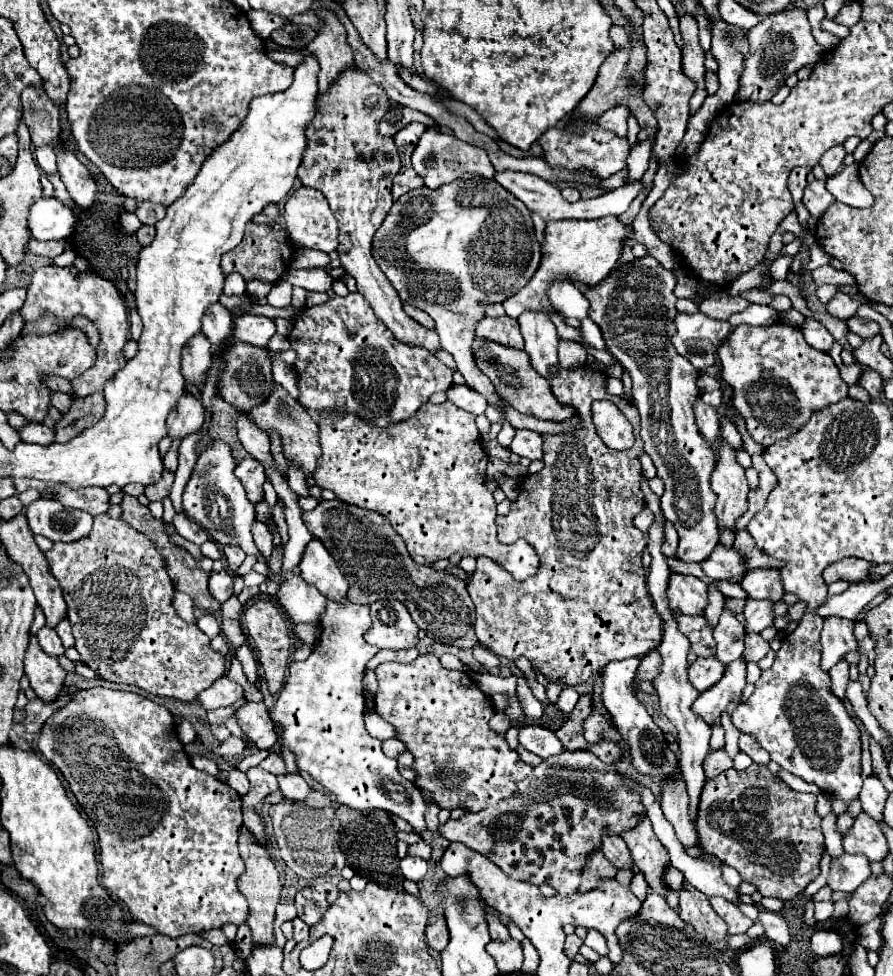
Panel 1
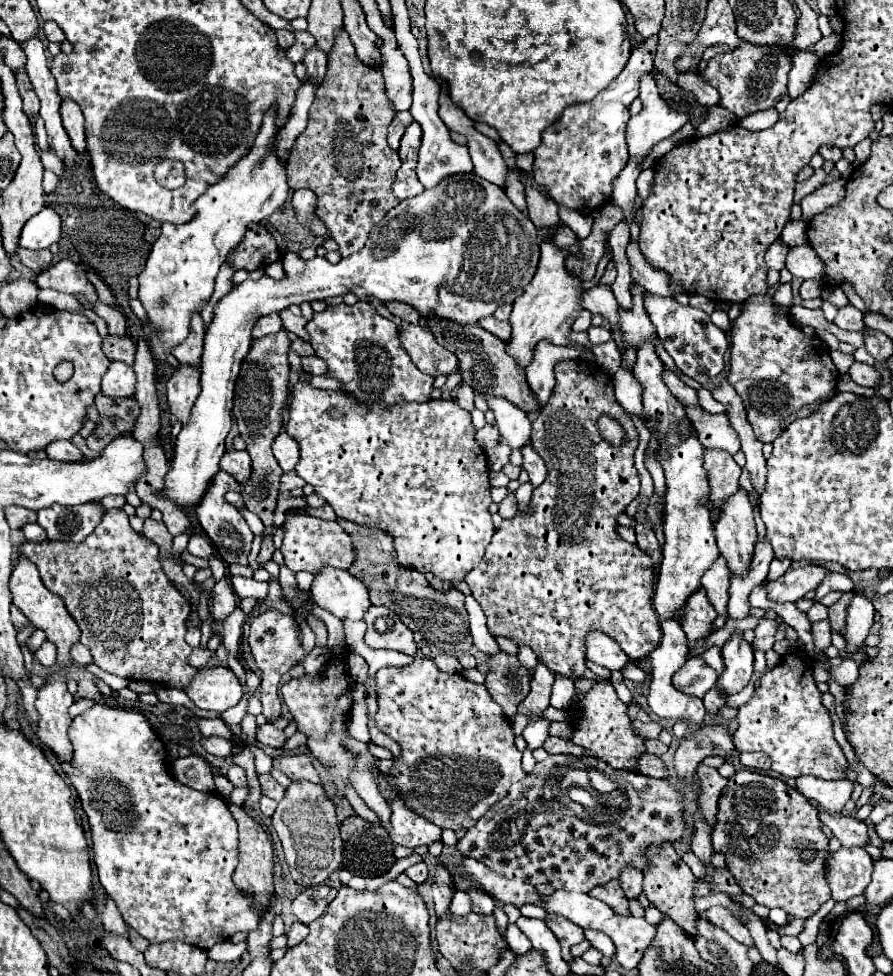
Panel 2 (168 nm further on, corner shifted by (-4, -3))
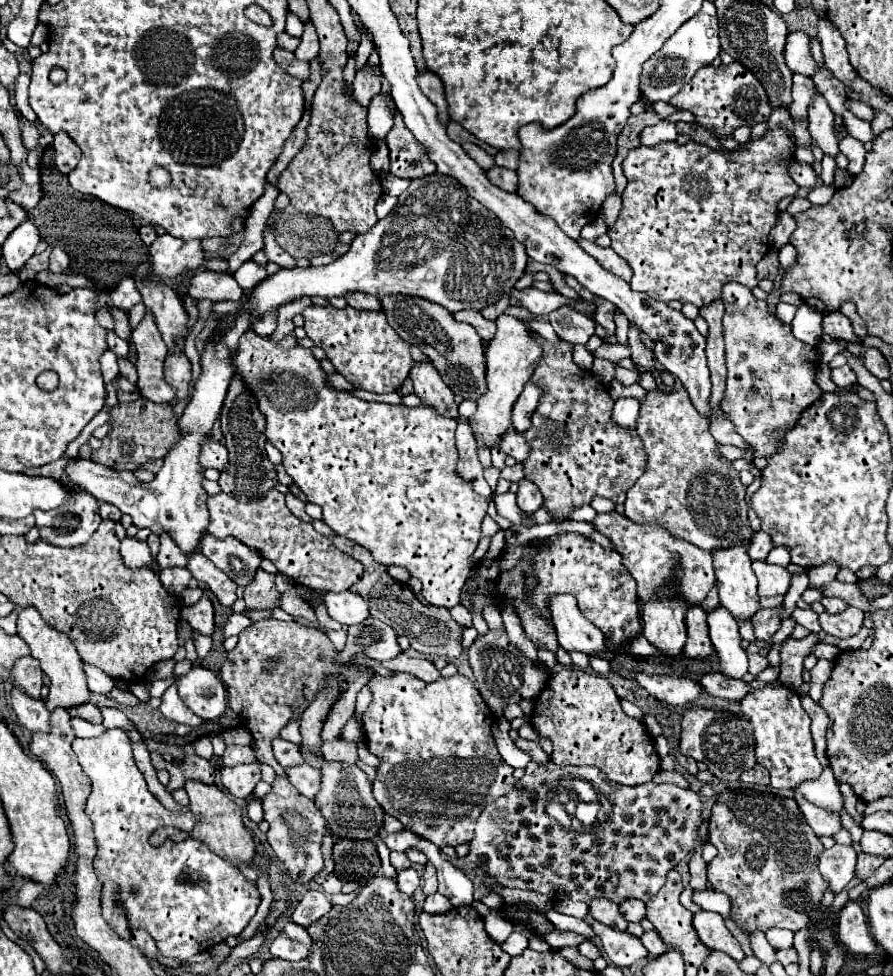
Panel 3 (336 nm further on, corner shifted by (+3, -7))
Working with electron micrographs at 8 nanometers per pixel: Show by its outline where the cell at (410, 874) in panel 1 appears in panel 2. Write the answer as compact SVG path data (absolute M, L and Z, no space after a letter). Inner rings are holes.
M418 862L418 864L410 866L410 868L406 870L406 874L408 874L408 878L414 880L416 884L422 884L422 882L426 882L426 878L428 878L428 868L426 868L424 862Z

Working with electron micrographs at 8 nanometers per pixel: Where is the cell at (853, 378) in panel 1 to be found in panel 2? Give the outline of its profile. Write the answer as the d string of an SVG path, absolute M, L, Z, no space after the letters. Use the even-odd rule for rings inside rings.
M834 350L830 356L832 356L832 362L836 364L836 368L838 368L840 374L846 374L848 368L850 368L850 364L854 362L854 356L850 356L850 354L842 354L840 350Z

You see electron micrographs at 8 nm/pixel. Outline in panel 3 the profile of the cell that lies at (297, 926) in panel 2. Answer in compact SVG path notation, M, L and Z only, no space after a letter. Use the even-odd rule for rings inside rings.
M287 922L283 932L271 942L271 954L275 958L283 958L283 960L301 960L307 956L311 948L311 936L309 932L295 924L295 922Z

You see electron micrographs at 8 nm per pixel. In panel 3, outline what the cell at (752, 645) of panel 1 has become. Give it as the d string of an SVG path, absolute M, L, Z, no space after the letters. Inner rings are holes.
M779 608L775 610L759 610L751 618L753 628L755 628L755 638L757 640L771 640L771 636L779 630Z

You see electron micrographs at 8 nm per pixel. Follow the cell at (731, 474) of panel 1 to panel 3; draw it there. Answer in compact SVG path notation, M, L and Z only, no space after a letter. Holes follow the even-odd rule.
M747 544L713 550L721 606L735 618L751 618L759 610L757 576L751 570Z

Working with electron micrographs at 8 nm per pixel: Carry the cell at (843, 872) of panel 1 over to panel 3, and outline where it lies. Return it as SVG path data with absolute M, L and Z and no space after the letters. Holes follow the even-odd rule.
M833 846L829 850L823 850L819 858L819 872L829 882L829 890L833 894L839 894L847 888L851 878L855 876L857 866L857 854L853 846Z

